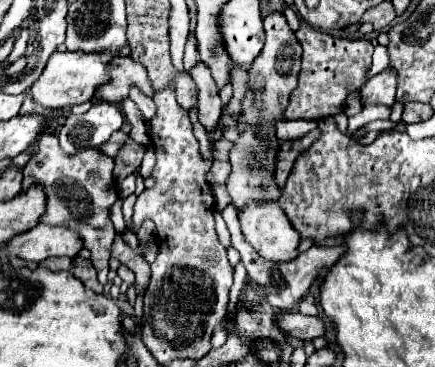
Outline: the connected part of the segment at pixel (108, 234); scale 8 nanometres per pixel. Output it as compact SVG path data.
M42 134L38 140L38 154L34 154L30 162L24 166L24 182L22 182L22 192L28 190L32 184L42 186L46 194L46 212L42 214L40 222L56 224L60 220L60 226L78 232L78 236L84 242L84 248L88 248L92 254L90 260L102 284L108 284L110 250L116 236L116 230L108 216L108 208L118 198L112 168L114 160L106 156L100 148L86 148L74 156L66 156L58 146L56 136Z

